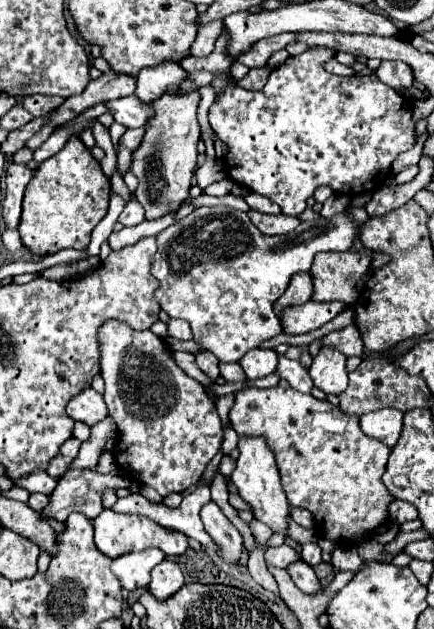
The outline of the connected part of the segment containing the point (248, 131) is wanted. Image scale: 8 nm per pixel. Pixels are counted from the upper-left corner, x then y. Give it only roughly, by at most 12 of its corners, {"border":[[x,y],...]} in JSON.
{"border":[[327,47],[209,109],[223,171],[299,217],[377,191],[413,103]]}

